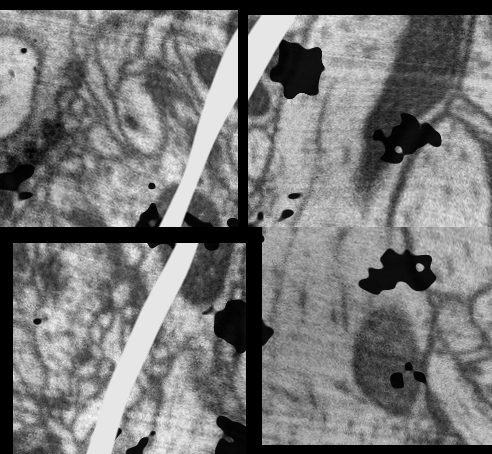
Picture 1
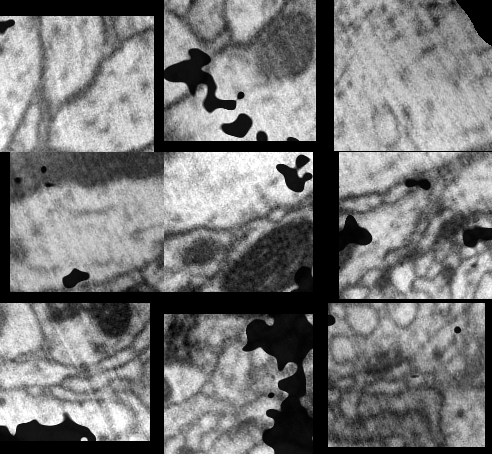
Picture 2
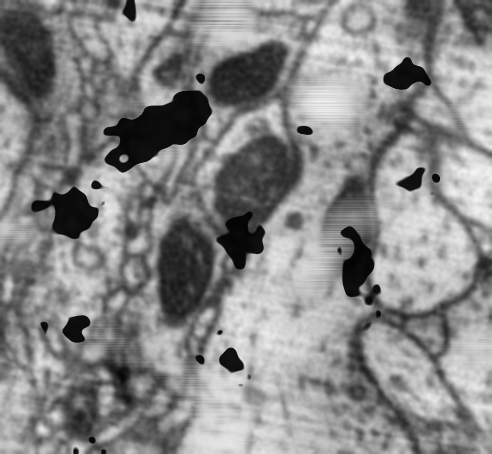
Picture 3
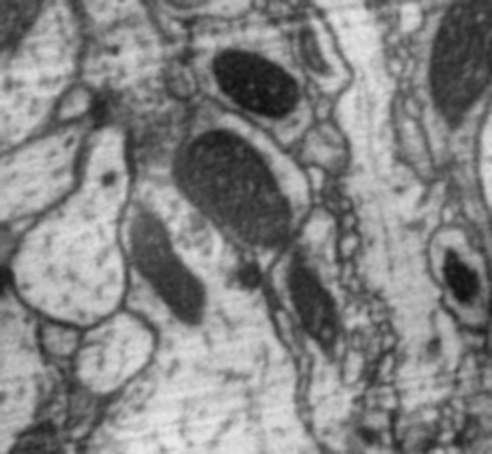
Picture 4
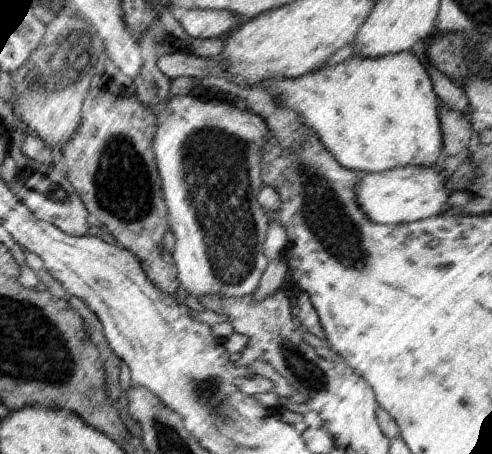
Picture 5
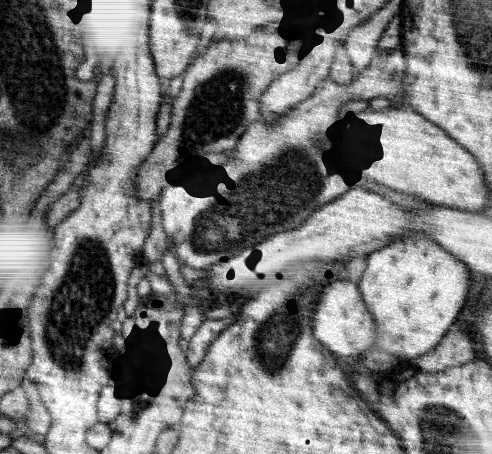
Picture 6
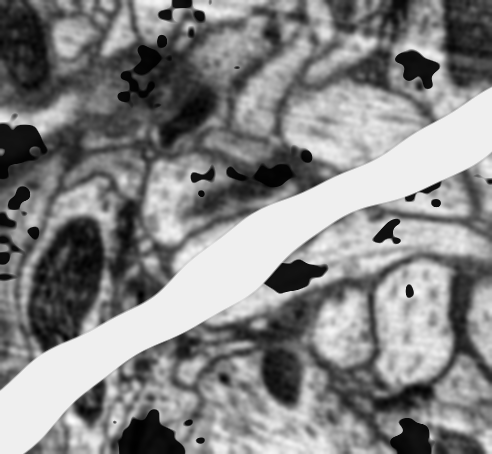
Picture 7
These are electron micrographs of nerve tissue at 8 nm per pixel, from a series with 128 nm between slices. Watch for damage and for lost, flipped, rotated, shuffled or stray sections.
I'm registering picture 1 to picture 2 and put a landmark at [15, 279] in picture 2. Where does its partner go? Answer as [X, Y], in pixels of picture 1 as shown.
[337, 22]

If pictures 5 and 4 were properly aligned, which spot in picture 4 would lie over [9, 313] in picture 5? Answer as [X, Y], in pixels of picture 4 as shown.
[444, 60]

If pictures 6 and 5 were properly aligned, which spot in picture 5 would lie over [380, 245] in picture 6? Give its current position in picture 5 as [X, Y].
[329, 129]

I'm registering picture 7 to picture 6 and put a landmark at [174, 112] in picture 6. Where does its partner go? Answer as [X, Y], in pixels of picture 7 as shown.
[162, 92]

